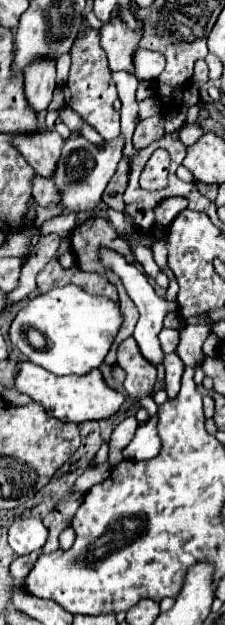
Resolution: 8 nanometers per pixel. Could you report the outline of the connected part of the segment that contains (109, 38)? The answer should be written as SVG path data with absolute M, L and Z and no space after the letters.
M113 17L107 25L99 29L99 35L101 35L101 47L107 51L111 69L133 71L131 55L137 49L137 41L141 39L141 33L137 29L129 31L119 17Z

